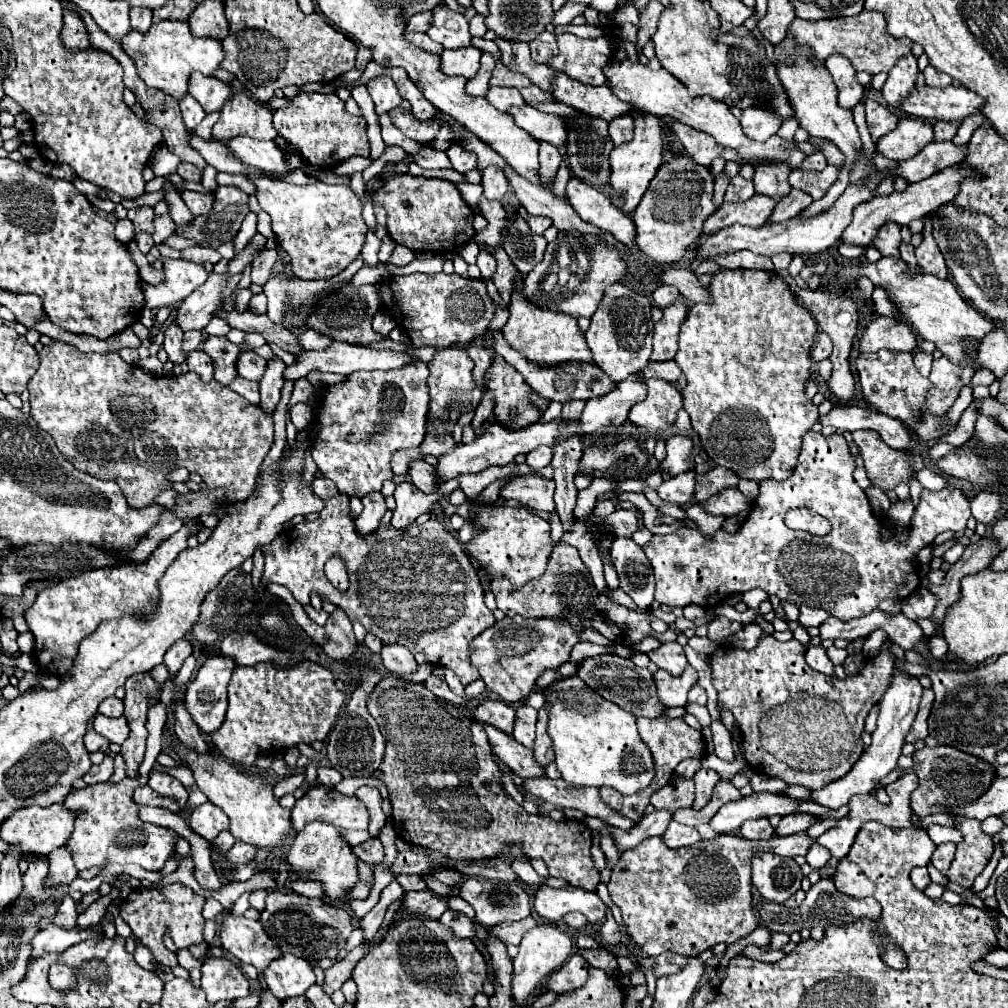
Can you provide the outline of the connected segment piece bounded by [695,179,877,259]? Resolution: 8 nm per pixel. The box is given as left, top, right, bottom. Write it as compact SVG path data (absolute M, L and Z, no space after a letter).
M863 179L861 183L851 183L843 195L837 199L837 203L833 203L833 207L825 209L823 213L815 215L815 217L809 217L805 221L801 221L799 217L795 219L789 219L785 223L765 223L761 227L743 227L743 225L731 225L731 227L725 227L709 237L705 237L699 245L697 245L697 259L709 259L709 257L719 257L719 255L727 255L727 253L735 253L735 251L753 251L755 255L767 255L767 257L773 257L777 253L791 253L791 255L817 255L821 251L827 251L829 247L833 247L845 227L851 223L851 217L853 217L853 209L859 205L859 203L865 203L865 201L871 201L875 195L873 195L873 187L877 187L877 181L875 179Z

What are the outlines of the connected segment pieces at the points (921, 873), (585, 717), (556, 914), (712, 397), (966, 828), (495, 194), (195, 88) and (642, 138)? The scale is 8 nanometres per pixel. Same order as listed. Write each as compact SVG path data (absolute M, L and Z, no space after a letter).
M915 867L915 869L911 871L911 881L913 881L913 885L915 885L917 889L925 889L925 887L931 883L927 867Z
M577 677L569 679L569 689L555 689L553 685L545 691L545 697L551 705L547 731L553 739L555 763L567 783L607 785L623 795L633 795L651 783L655 763L649 747L639 737L635 715L609 703Z
M539 885L535 891L535 911L547 921L559 921L567 913L581 911L589 923L599 923L605 919L607 905L597 897L595 891L585 891L579 887L549 887Z
M723 269L721 273L713 275L713 283L709 285L709 293L713 303L695 303L689 309L689 315L685 323L681 325L679 333L679 353L675 357L675 363L681 367L681 371L687 377L687 385L681 389L683 401L685 401L685 411L691 415L691 425L697 431L701 439L701 449L707 453L707 457L715 465L723 465L731 471L735 471L737 477L741 479L753 479L753 481L763 481L763 479L777 479L785 481L789 479L787 475L793 473L793 467L797 465L797 455L801 449L801 439L803 435L819 421L819 409L817 405L805 397L805 381L811 377L811 347L815 343L815 333L817 333L817 321L809 311L795 299L793 291L789 289L787 281L771 271L755 271L755 269Z
M955 817L957 821L957 829L963 833L963 841L957 845L957 853L955 853L955 859L947 871L947 879L965 887L965 889L971 889L973 887L973 881L975 877L985 869L985 865L989 863L991 855L993 855L993 843L991 843L991 837L985 835L983 831L979 831L979 821L977 819L959 819Z
M499 167L483 169L481 185L483 185L483 195L487 199L501 199L507 193L507 189L509 189L507 177L505 177L505 173Z
M193 71L193 75L189 77L189 95L193 95L201 103L205 113L213 113L221 111L221 107L233 95L233 91L227 83Z
M643 111L637 113L635 117L635 135L631 143L625 143L621 147L615 147L611 151L611 181L609 187L619 195L621 199L621 209L627 213L633 213L635 207L639 205L643 193L647 191L651 179L655 177L657 169L663 163L663 149L665 149L665 129L669 125L653 115L645 115Z

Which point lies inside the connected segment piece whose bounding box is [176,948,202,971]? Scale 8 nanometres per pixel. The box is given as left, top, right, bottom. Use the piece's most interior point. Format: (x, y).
(185, 959)

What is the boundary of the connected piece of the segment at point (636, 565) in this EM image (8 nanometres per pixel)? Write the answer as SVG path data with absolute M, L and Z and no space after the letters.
M617 537L613 541L613 553L611 563L619 575L621 589L641 607L649 609L653 603L653 591L655 591L655 579L653 579L653 567L639 545L635 545L633 539Z

